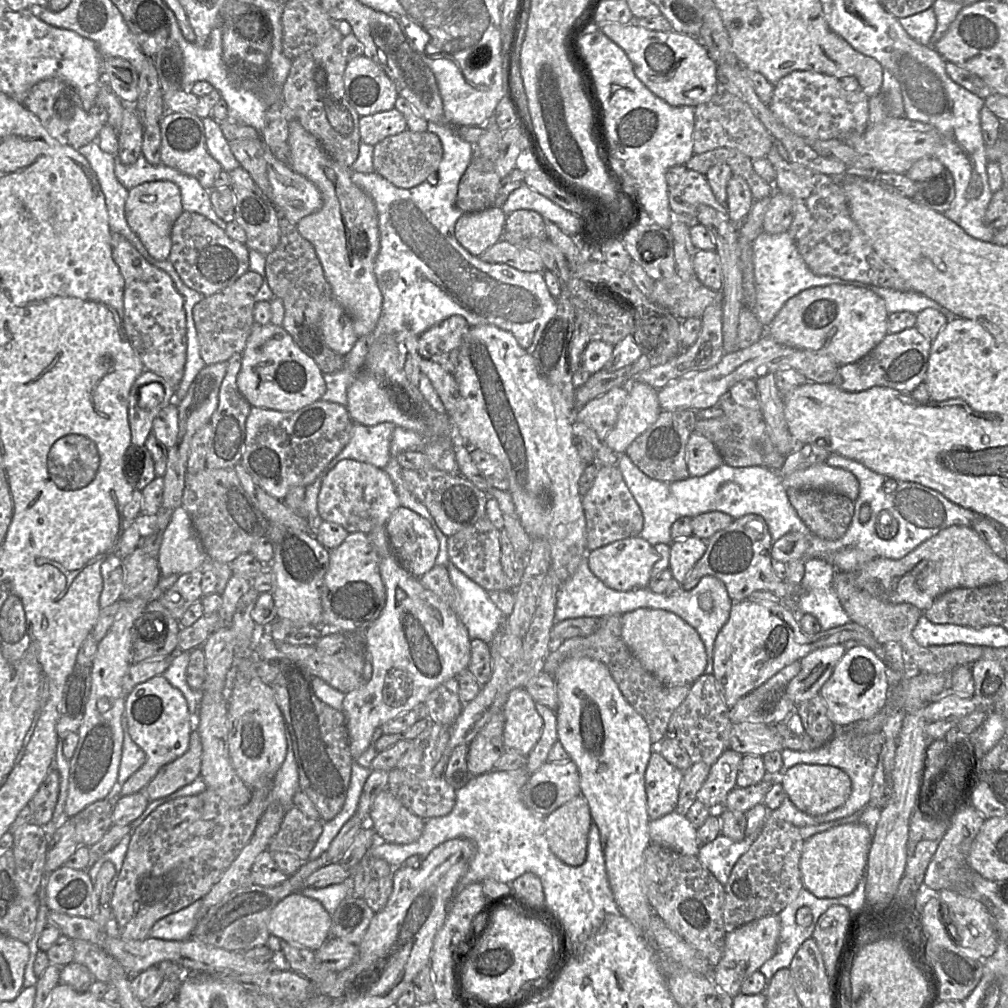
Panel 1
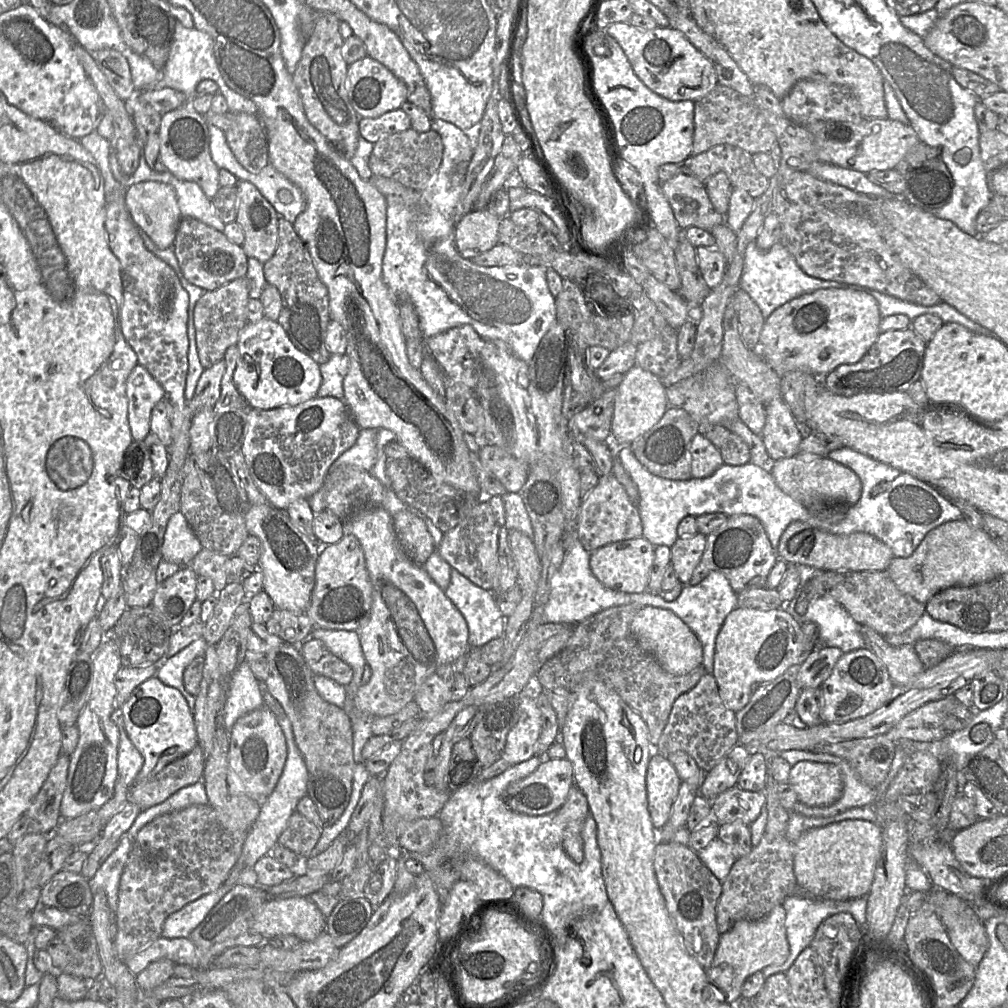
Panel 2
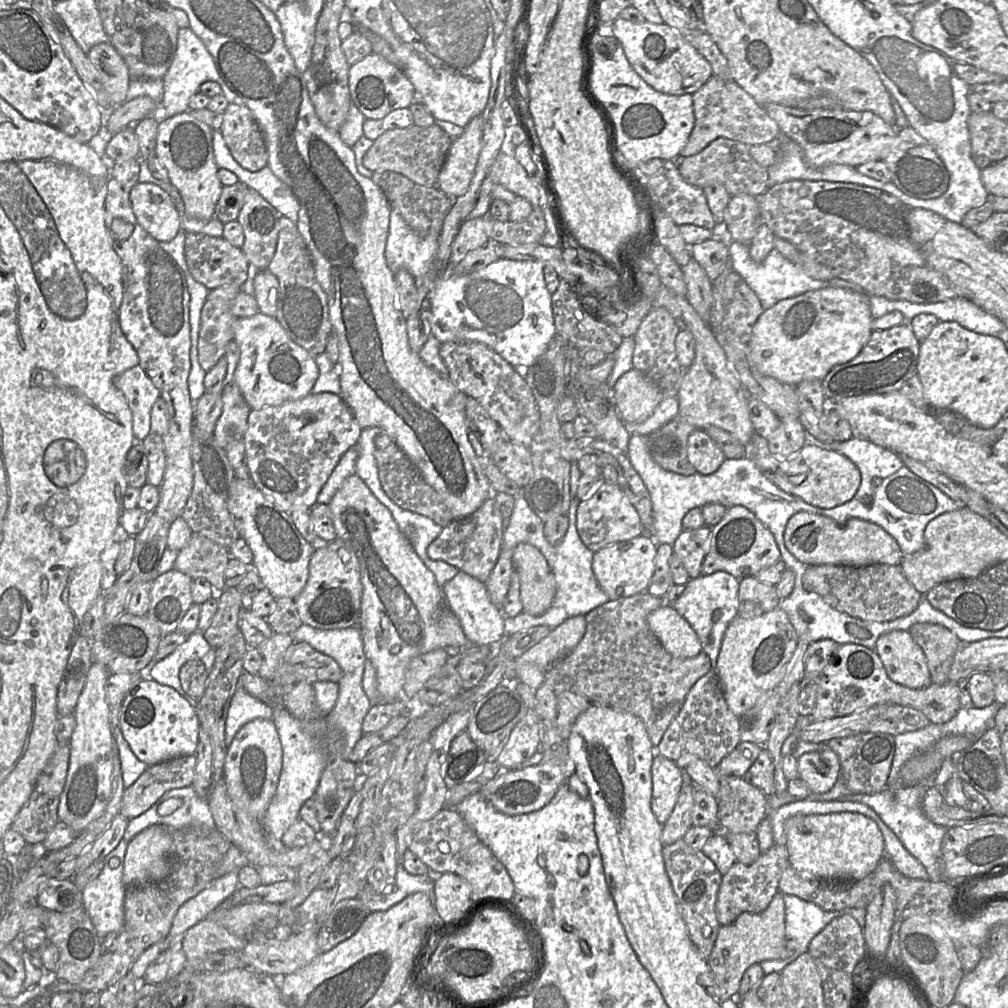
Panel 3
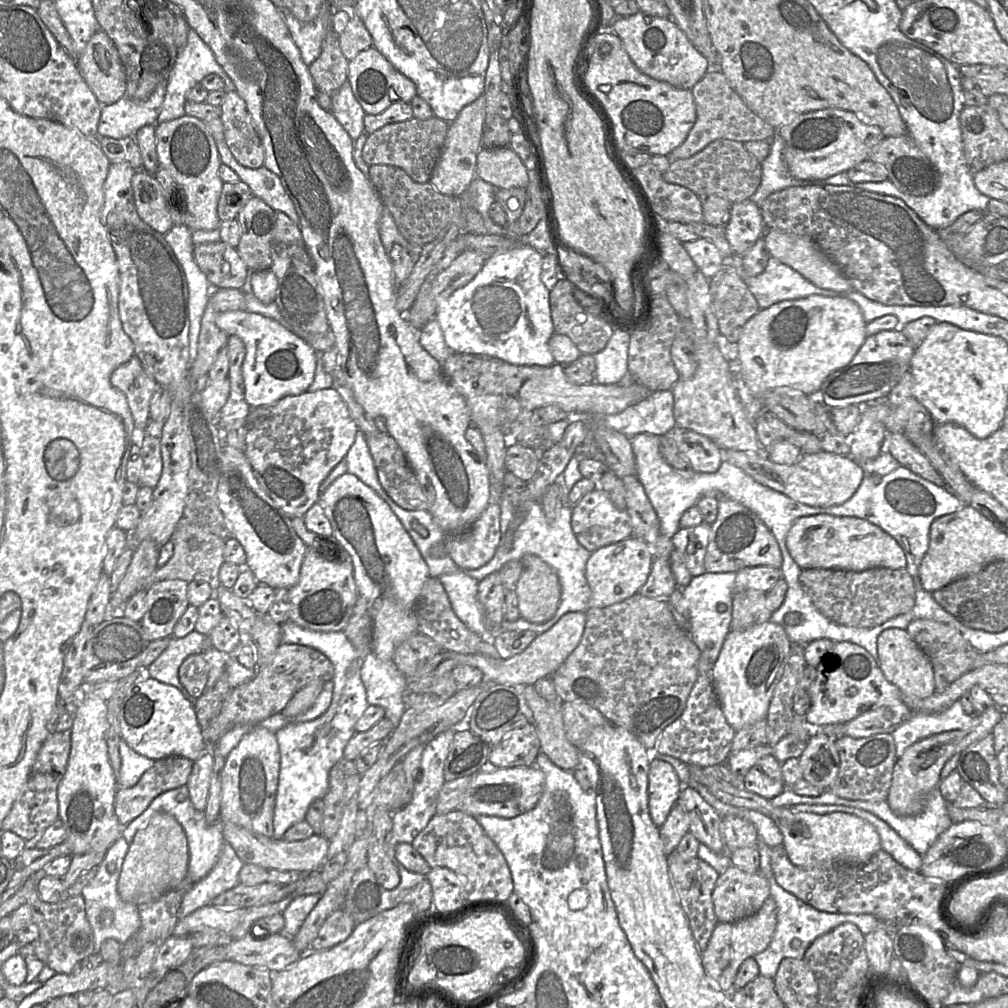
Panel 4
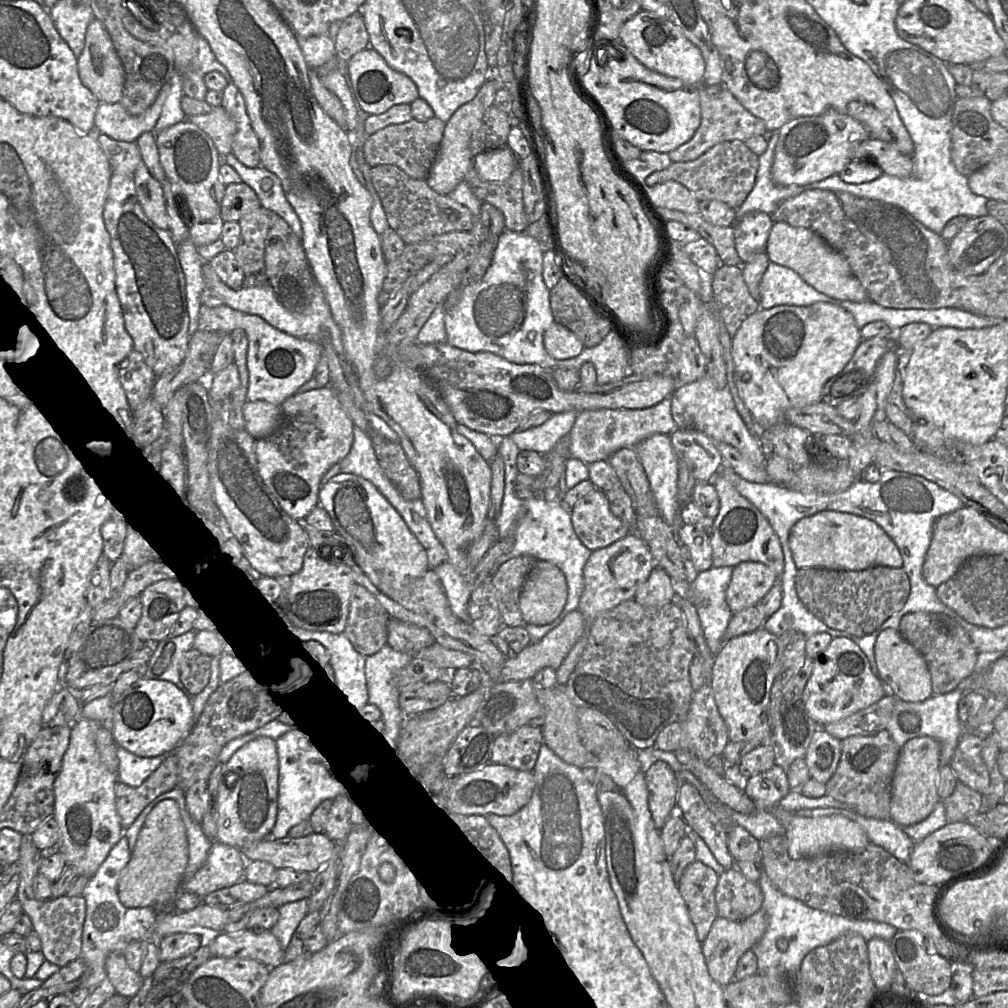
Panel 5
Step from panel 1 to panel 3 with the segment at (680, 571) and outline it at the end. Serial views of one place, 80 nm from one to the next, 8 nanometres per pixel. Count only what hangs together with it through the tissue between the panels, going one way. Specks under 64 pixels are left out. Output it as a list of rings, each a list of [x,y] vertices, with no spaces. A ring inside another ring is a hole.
[[[703,525],[696,530],[682,530],[672,544],[673,553],[679,557],[690,579],[701,575],[701,565],[706,555],[710,538],[711,528]]]

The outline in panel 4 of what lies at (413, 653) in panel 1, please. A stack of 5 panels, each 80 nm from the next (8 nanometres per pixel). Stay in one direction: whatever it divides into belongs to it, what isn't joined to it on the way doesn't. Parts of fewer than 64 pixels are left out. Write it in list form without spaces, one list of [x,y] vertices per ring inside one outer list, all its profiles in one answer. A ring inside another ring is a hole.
[[[345,473],[338,477],[327,489],[321,494],[317,501],[322,509],[324,510],[325,516],[328,518],[332,530],[333,536],[342,545],[346,550],[347,554],[351,557],[353,563],[353,574],[354,579],[357,585],[359,596],[364,597],[368,604],[373,621],[373,630],[372,630],[372,652],[382,660],[393,660],[395,649],[405,640],[407,640],[414,633],[418,632],[417,618],[415,614],[415,605],[421,594],[422,587],[425,581],[430,577],[429,568],[423,559],[420,551],[416,547],[410,535],[404,529],[400,520],[391,510],[389,505],[378,496],[378,494],[371,489],[369,486],[364,484],[357,476],[350,473]]]

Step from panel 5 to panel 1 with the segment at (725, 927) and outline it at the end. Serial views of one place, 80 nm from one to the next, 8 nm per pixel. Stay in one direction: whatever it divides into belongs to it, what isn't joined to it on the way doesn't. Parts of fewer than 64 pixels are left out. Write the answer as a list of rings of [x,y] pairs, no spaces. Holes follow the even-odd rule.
[[[770,915],[744,924],[725,936],[723,954],[715,967],[712,967],[712,981],[716,987],[731,998],[736,997],[742,983],[751,974],[772,958],[778,949],[781,922],[778,915]]]

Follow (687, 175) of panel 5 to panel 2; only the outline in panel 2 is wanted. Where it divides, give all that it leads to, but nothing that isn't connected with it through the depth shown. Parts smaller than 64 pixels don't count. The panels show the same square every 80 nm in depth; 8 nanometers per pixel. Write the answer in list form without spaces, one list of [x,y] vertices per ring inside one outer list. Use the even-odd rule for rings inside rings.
[[[720,144],[683,162],[701,182],[705,182],[718,172],[724,172],[732,188],[747,191],[754,199],[759,198],[769,187],[769,179],[755,167],[752,154],[728,144]]]

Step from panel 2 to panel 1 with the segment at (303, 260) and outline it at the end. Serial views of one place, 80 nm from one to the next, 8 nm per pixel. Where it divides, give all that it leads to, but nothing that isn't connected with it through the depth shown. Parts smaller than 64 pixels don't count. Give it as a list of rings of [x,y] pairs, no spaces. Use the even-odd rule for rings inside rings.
[[[283,217],[279,220],[279,229],[279,244],[273,252],[266,255],[265,274],[274,296],[283,302],[284,319],[281,325],[291,335],[301,350],[317,363],[323,374],[335,373],[343,368],[344,356],[337,354],[327,346],[321,327],[324,308],[332,299],[331,286],[324,275],[314,247],[308,240],[301,236],[297,226]]]

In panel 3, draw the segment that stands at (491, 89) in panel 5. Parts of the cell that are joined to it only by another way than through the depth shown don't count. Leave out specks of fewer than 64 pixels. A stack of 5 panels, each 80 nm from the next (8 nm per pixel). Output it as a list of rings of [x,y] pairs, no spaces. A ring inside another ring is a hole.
[[[480,114],[470,120],[460,137],[452,141],[436,183],[436,187],[450,198],[467,192],[481,151],[482,136]]]

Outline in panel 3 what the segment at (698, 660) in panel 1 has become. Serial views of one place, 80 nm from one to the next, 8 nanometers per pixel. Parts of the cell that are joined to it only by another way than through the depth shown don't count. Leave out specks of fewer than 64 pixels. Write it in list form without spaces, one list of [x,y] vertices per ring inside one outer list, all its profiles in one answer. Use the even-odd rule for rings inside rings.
[[[661,605],[647,616],[647,624],[664,649],[676,658],[691,658],[702,651],[689,623],[671,606]]]

